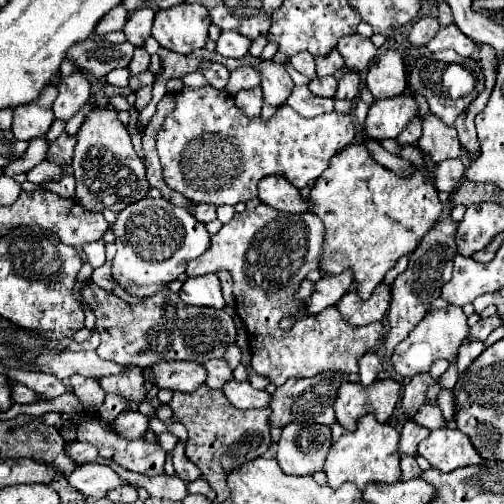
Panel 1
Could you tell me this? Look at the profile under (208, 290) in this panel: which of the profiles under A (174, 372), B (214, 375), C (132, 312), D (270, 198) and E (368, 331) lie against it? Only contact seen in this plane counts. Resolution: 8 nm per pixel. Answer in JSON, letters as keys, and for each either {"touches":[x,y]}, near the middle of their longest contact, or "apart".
{"A":"apart","B":"apart","C":{"touches":[198,305]},"D":"apart","E":{"touches":[202,275]}}

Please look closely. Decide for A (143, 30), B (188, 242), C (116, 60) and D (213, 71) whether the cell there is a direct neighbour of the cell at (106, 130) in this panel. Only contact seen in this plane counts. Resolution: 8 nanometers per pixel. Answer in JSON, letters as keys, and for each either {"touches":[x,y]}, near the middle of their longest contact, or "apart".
{"A":"apart","B":{"touches":[132,203]},"C":"apart","D":"apart"}

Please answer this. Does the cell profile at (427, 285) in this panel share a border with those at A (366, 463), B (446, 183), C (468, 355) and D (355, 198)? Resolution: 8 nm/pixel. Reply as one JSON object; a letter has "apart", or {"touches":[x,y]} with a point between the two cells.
{"A":"apart","B":"apart","C":"apart","D":{"touches":[424,235]}}

